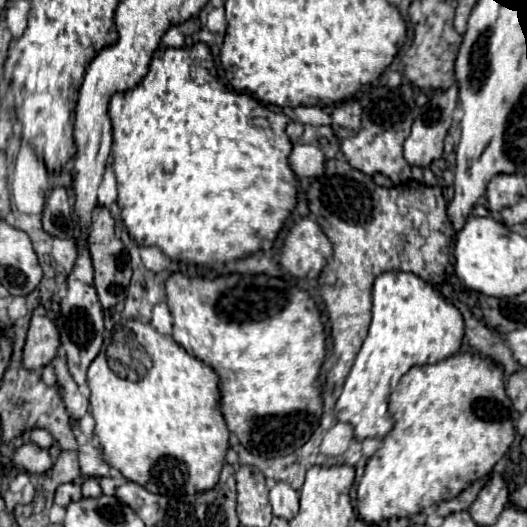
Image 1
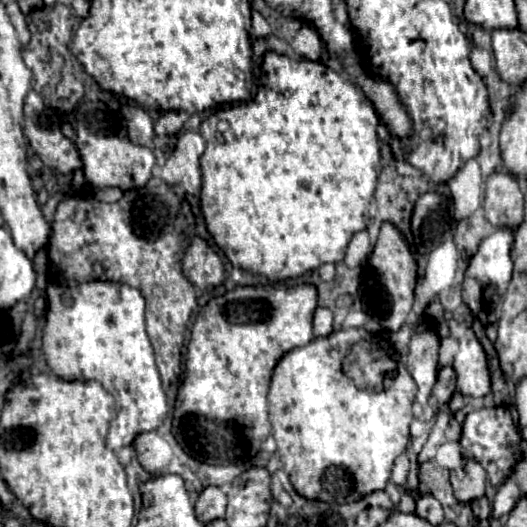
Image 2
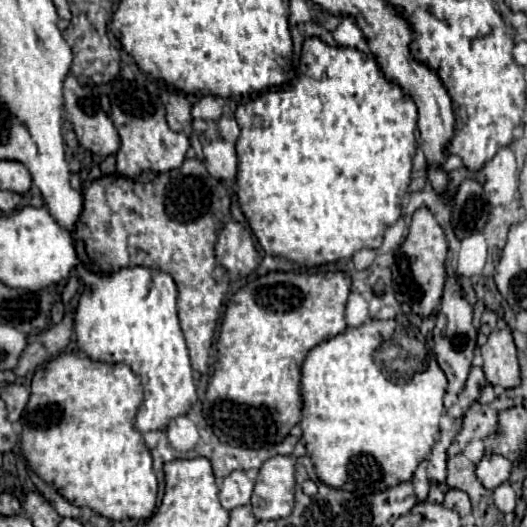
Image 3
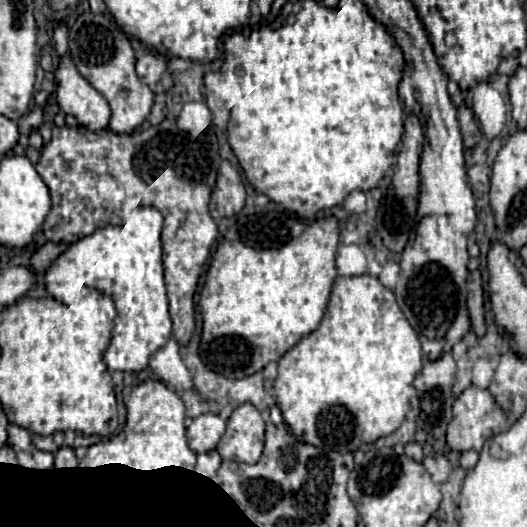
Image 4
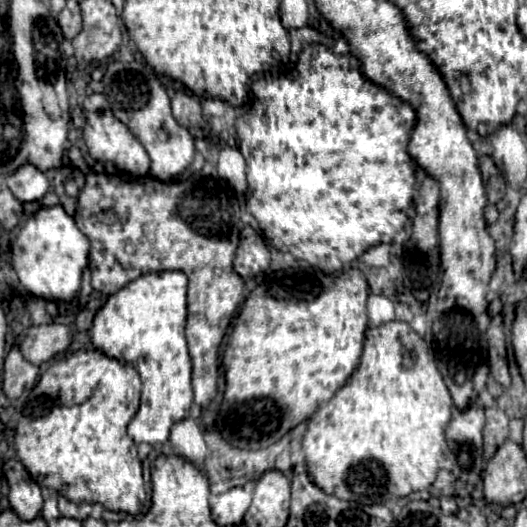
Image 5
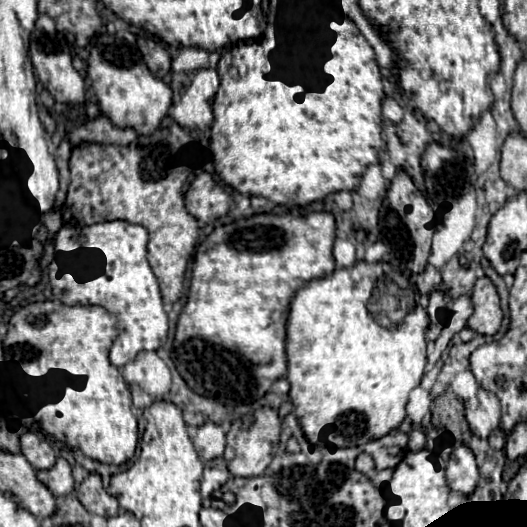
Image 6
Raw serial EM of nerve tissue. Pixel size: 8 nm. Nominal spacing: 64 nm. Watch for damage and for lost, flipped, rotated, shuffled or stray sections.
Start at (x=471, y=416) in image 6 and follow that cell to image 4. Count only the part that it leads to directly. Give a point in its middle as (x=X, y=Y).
(x=476, y=417)

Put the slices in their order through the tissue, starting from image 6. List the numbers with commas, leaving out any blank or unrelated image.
6, 2, 3, 1, 5, 4

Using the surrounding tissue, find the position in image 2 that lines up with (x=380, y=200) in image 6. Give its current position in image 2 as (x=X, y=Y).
(x=361, y=267)

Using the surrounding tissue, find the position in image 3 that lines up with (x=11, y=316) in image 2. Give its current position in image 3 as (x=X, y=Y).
(x=42, y=295)

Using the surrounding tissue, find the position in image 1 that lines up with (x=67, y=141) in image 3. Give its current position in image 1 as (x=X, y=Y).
(x=454, y=149)

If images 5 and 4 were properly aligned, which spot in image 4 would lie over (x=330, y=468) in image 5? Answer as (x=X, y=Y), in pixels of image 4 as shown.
(x=301, y=411)

